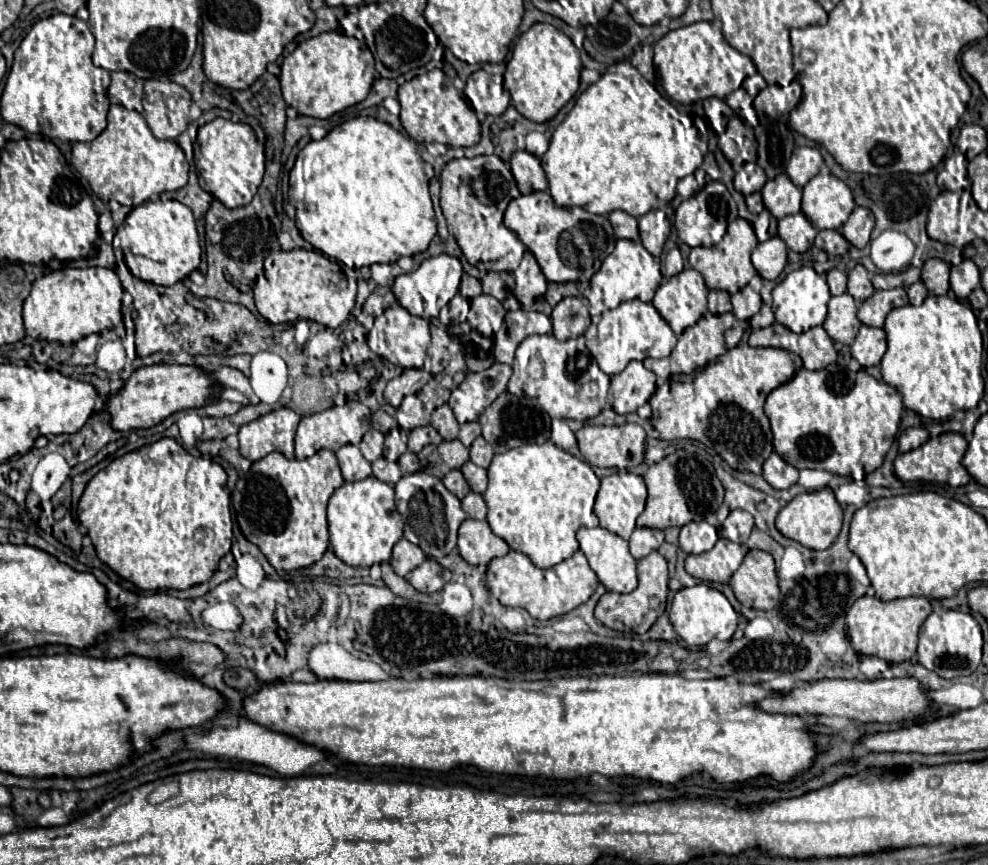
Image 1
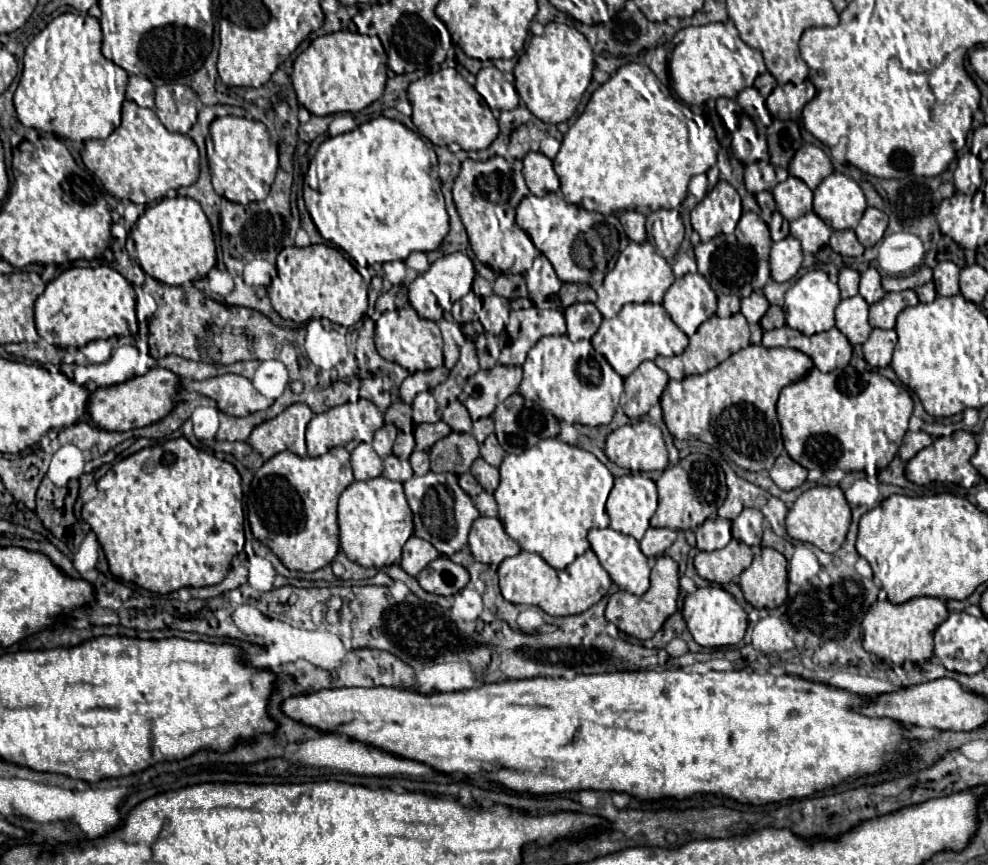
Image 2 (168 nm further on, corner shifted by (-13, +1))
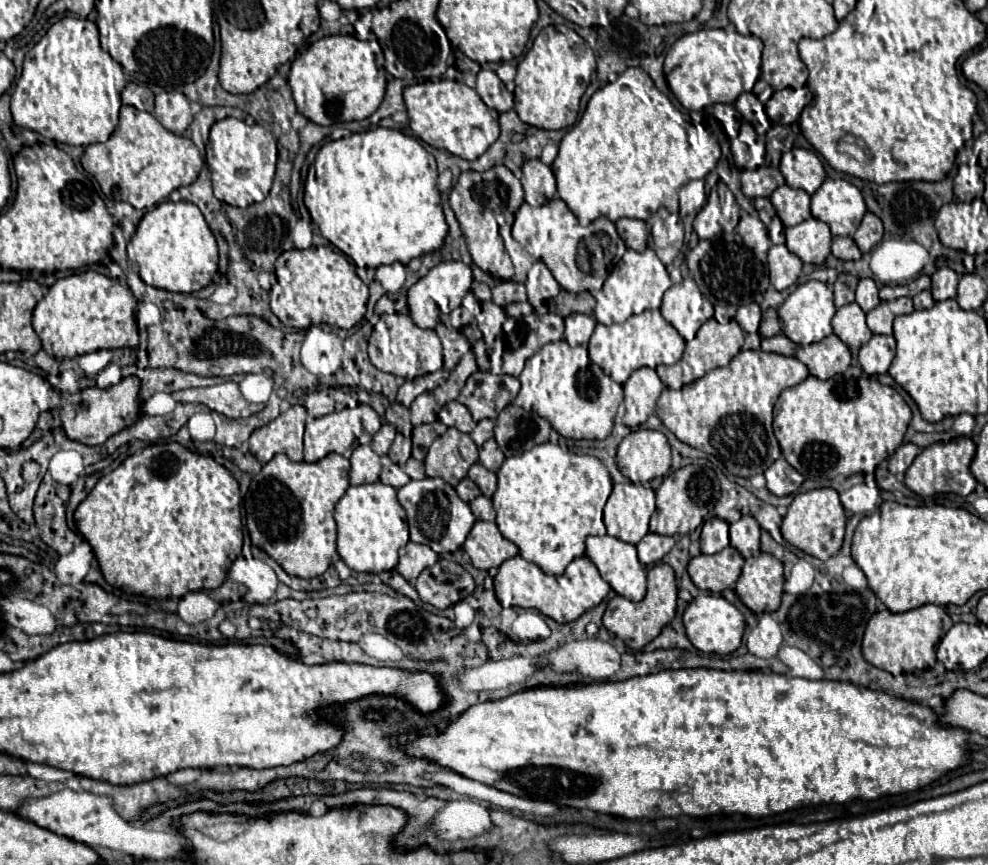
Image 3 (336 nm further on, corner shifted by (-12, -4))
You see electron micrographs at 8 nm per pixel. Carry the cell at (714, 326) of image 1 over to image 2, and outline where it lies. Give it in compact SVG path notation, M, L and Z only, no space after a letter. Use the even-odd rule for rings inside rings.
M738 312L728 319L720 319L718 315L714 315L712 319L702 323L698 327L698 331L690 337L690 345L686 347L684 353L674 357L656 357L654 363L660 369L664 369L670 379L680 381L680 379L689 375L706 373L708 369L716 367L718 363L728 359L732 353L736 353L738 349L744 349L748 345L750 345L750 329L748 329L744 315L740 315L740 312Z

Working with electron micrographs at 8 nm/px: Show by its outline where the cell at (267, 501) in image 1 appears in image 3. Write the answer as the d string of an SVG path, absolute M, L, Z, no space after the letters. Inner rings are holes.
M275 454L271 462L263 464L263 470L253 478L245 496L245 518L251 542L265 550L287 574L299 578L321 576L336 554L337 526L333 520L333 508L349 488L349 460L339 454L327 454L323 460L307 464L293 462L283 454Z

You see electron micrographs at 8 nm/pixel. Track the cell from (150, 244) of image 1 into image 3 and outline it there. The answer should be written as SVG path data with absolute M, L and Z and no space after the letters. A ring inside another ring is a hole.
M165 200L145 212L137 225L135 236L127 244L130 261L139 265L139 276L147 286L169 292L197 292L205 288L217 272L217 242L209 230L201 210L191 202Z

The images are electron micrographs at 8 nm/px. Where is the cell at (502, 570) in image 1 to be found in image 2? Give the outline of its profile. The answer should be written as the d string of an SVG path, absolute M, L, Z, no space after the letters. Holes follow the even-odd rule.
M520 551L514 557L508 557L502 561L498 575L500 575L500 589L506 601L520 603L520 605L536 605L548 615L578 615L596 605L610 589L612 581L610 575L600 565L594 551L586 551L582 557L578 557L568 569L564 569L568 577L561 577L561 571L554 571L540 555ZM554 575L559 578L560 587L554 591Z

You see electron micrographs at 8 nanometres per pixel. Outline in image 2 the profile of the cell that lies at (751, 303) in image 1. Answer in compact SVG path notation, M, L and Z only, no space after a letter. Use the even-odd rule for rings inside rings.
M754 291L750 297L742 299L742 307L740 307L740 313L748 319L748 323L758 323L762 319L762 315L768 311L770 303L768 299L764 297L764 293L758 293Z

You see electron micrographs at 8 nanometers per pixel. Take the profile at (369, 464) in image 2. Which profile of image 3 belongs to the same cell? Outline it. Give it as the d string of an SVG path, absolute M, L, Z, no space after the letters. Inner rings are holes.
M359 446L355 448L355 452L351 454L351 484L359 486L359 484L373 484L379 480L379 472L381 472L381 460L379 456L369 448L369 446Z

